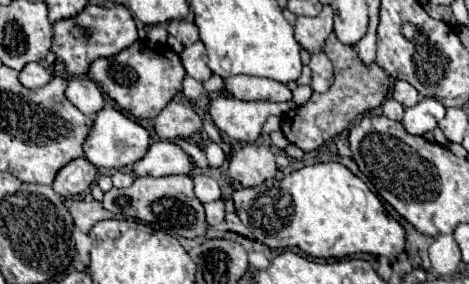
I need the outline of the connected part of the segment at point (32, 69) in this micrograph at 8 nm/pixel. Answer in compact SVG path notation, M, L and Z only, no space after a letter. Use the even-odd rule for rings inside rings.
M30 62L20 72L20 84L26 88L40 88L52 80L52 70L42 66L40 62Z

